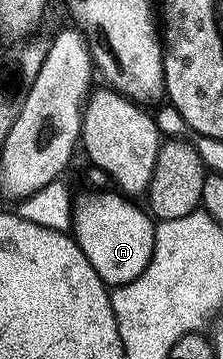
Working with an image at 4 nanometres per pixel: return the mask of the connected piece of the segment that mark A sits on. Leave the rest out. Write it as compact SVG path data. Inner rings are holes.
M116 190L83 191L72 200L71 234L83 249L87 261L91 261L95 273L99 273L106 285L138 279L153 256L154 220L144 210L141 212L132 198Z

